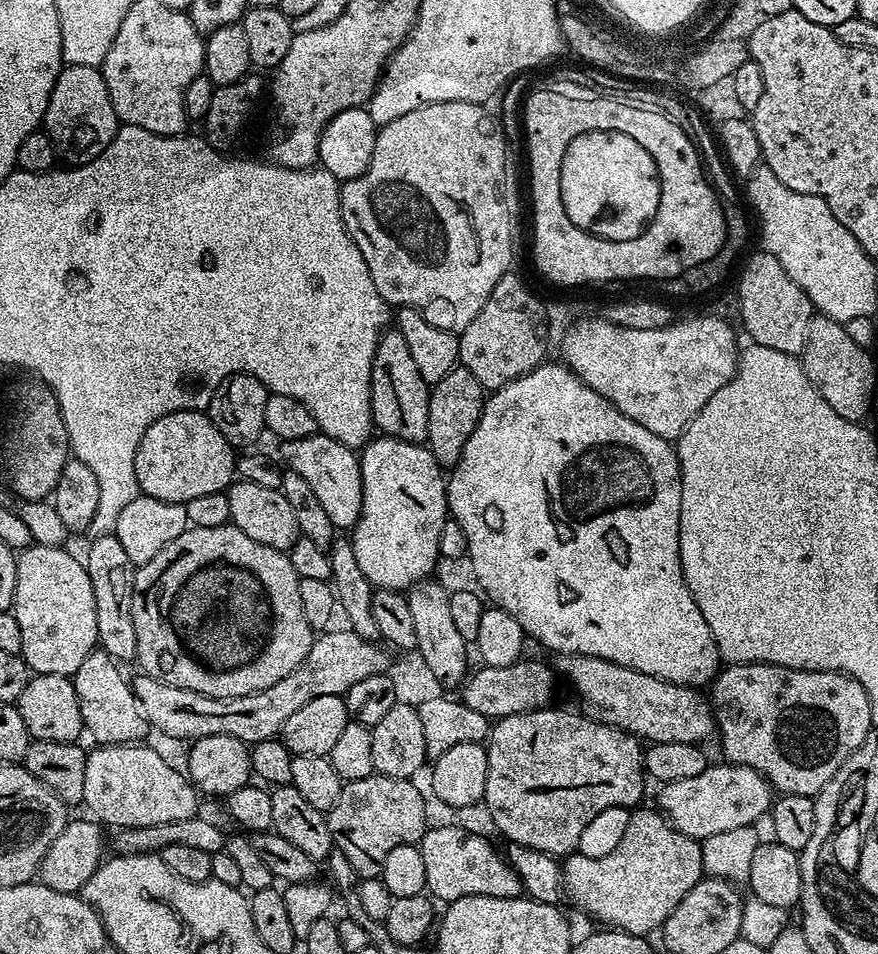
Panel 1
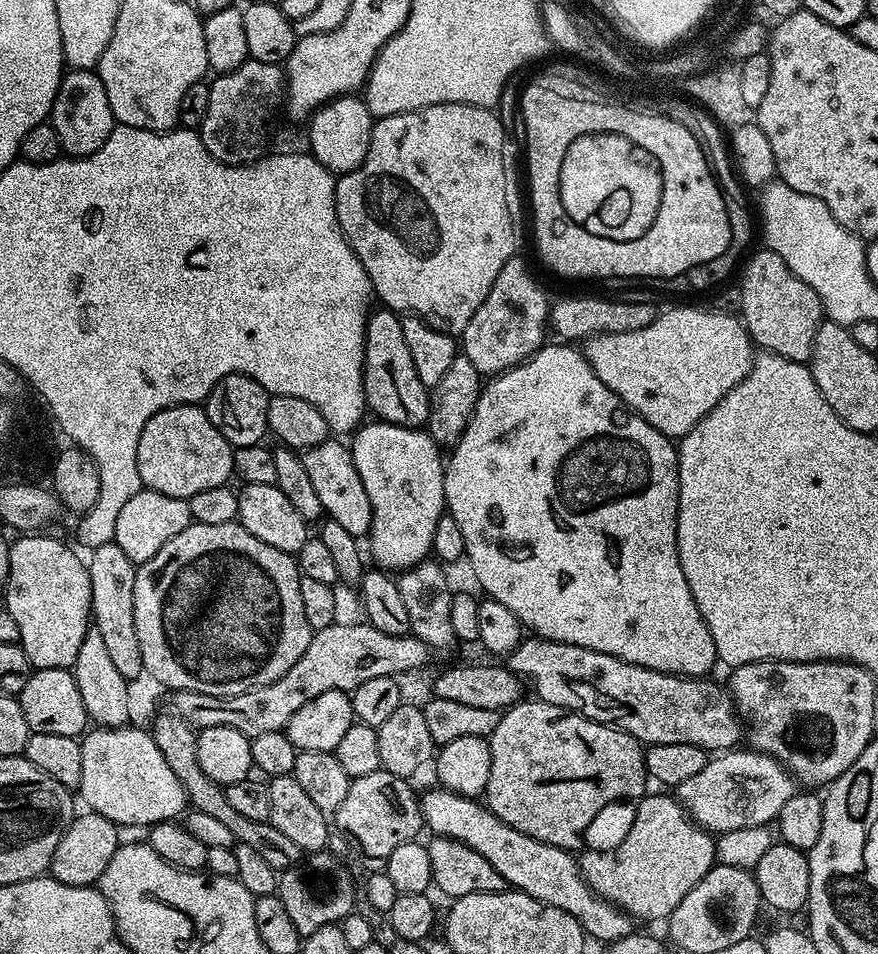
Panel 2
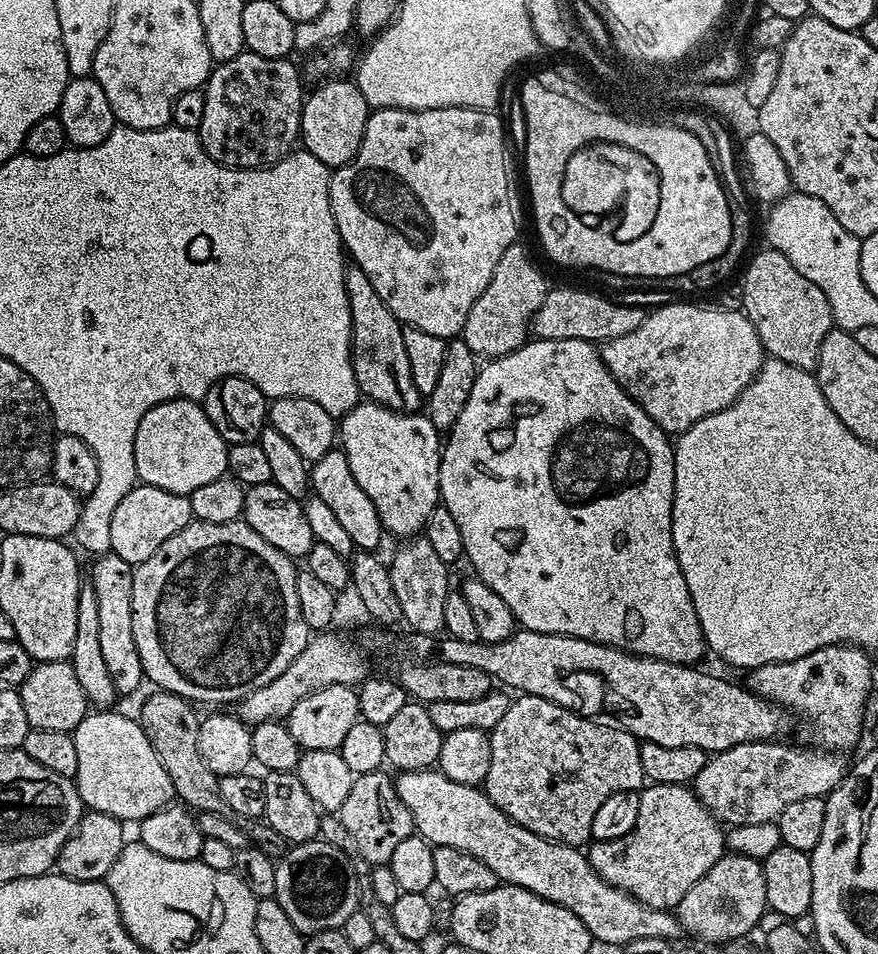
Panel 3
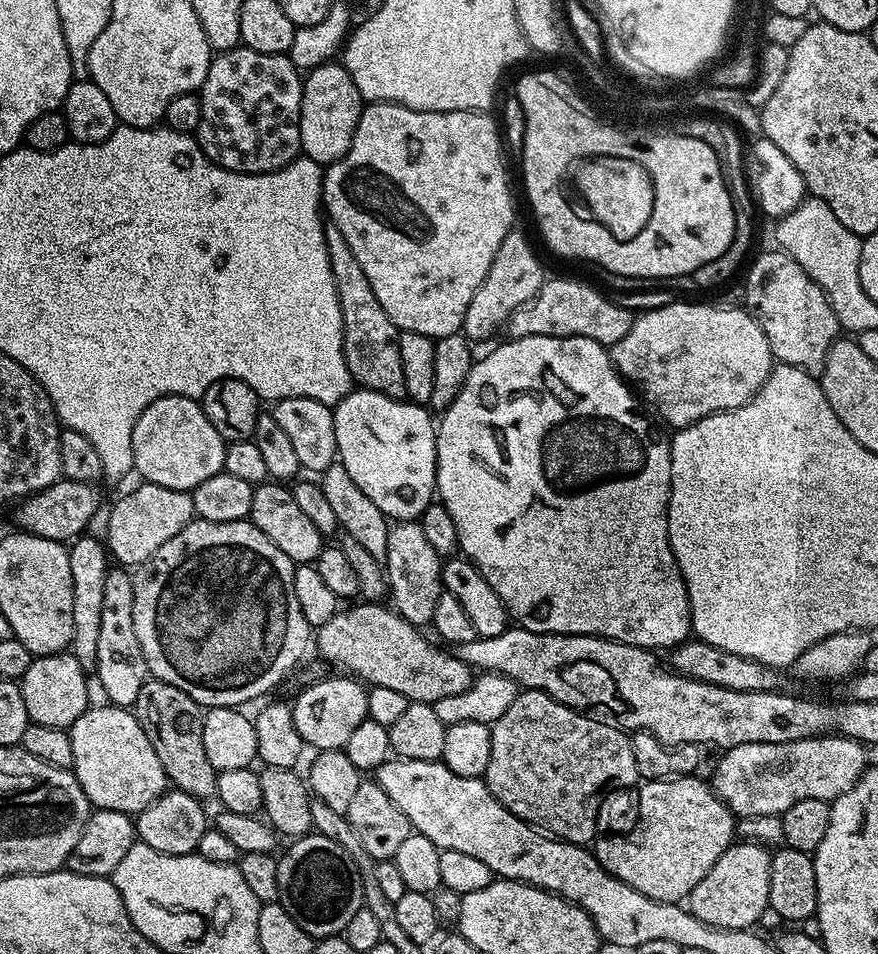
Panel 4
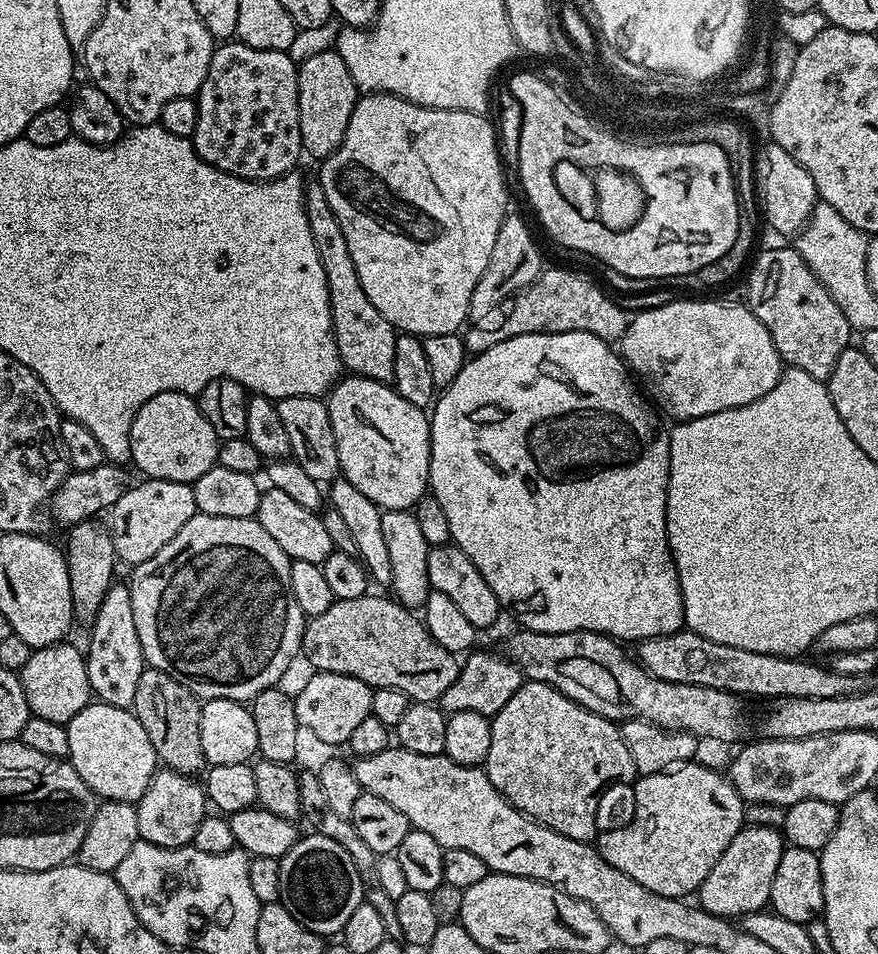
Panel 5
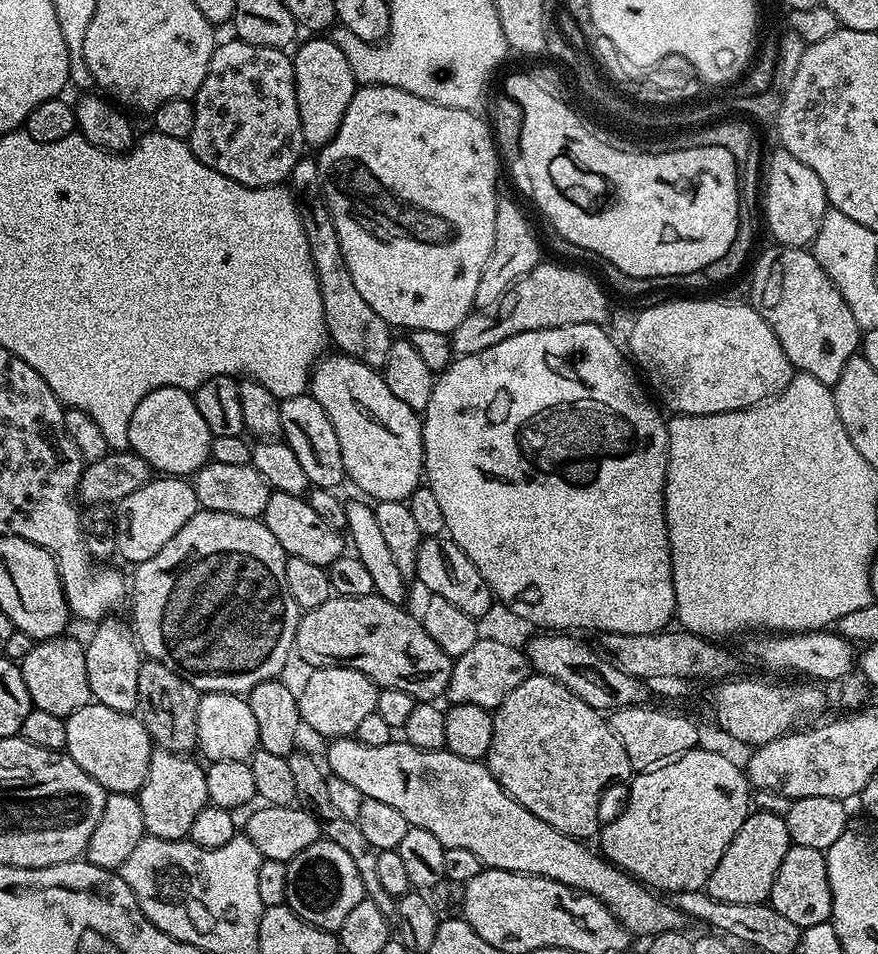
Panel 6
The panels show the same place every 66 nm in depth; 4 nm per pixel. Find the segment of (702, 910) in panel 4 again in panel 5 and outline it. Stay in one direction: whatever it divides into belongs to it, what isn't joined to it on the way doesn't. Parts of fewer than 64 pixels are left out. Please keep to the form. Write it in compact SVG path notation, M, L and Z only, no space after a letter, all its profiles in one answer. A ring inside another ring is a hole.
M745 826L722 850L722 858L714 862L710 874L700 884L698 889L699 907L705 908L710 914L725 918L743 918L751 912L759 912L767 909L770 904L770 890L774 886L774 874L778 874L778 862L782 859L782 854L786 847L786 841L779 828L767 828L766 826Z

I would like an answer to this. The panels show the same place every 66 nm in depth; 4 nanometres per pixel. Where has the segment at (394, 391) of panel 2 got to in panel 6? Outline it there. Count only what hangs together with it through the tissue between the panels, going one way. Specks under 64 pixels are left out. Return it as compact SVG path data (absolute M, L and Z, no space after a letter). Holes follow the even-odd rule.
M311 155L300 157L294 170L288 175L286 187L292 194L292 201L298 210L298 218L302 222L302 230L306 230L306 242L310 242L310 258L314 262L314 270L318 278L318 286L322 294L322 310L326 318L329 341L337 344L339 351L345 356L354 358L366 366L377 370L383 369L386 354L390 354L390 346L394 339L393 329L374 309L366 303L366 298L358 294L354 281L350 278L350 270L342 258L338 234L334 230L332 216L324 201L324 192L320 189L320 166Z

